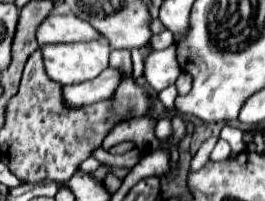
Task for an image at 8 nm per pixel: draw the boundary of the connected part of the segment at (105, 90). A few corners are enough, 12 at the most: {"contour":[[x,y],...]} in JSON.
{"contour":[[106,68],[94,80],[64,86],[66,106],[88,106],[116,92],[124,74]]}

